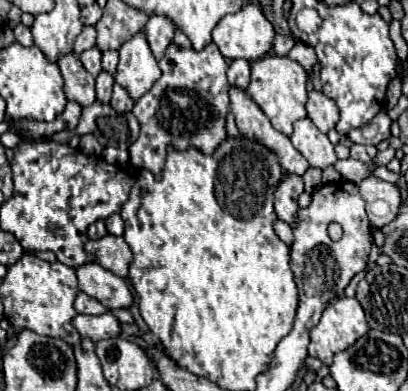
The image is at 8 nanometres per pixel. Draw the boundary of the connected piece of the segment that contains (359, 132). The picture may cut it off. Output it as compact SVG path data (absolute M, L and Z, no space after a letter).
M382 109L370 123L366 123L364 127L356 127L348 131L348 139L352 143L358 145L378 145L384 139L390 139L390 125L392 119L388 117L388 111Z

